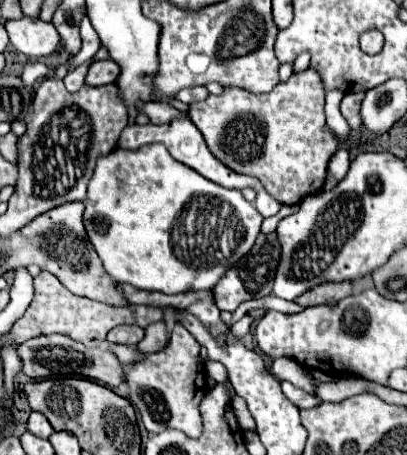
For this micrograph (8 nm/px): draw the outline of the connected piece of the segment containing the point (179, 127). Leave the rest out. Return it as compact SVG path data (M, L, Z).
M175 119L173 123L165 123L165 125L153 125L153 123L147 123L147 125L129 125L125 127L125 131L121 133L121 139L119 139L119 147L123 149L139 149L143 145L149 145L149 143L161 143L167 147L167 151L171 153L173 159L189 165L191 169L199 171L201 175L205 175L207 179L211 179L213 183L219 183L221 187L229 187L229 189L245 189L245 187L253 187L257 191L257 199L255 199L255 207L257 211L261 211L263 217L271 217L275 215L279 209L281 209L281 203L277 203L277 199L273 199L271 195L265 193L265 189L261 187L261 183L257 179L251 179L249 175L241 175L241 173L235 173L233 169L229 169L227 165L223 165L207 147L201 131L193 125L191 119Z

